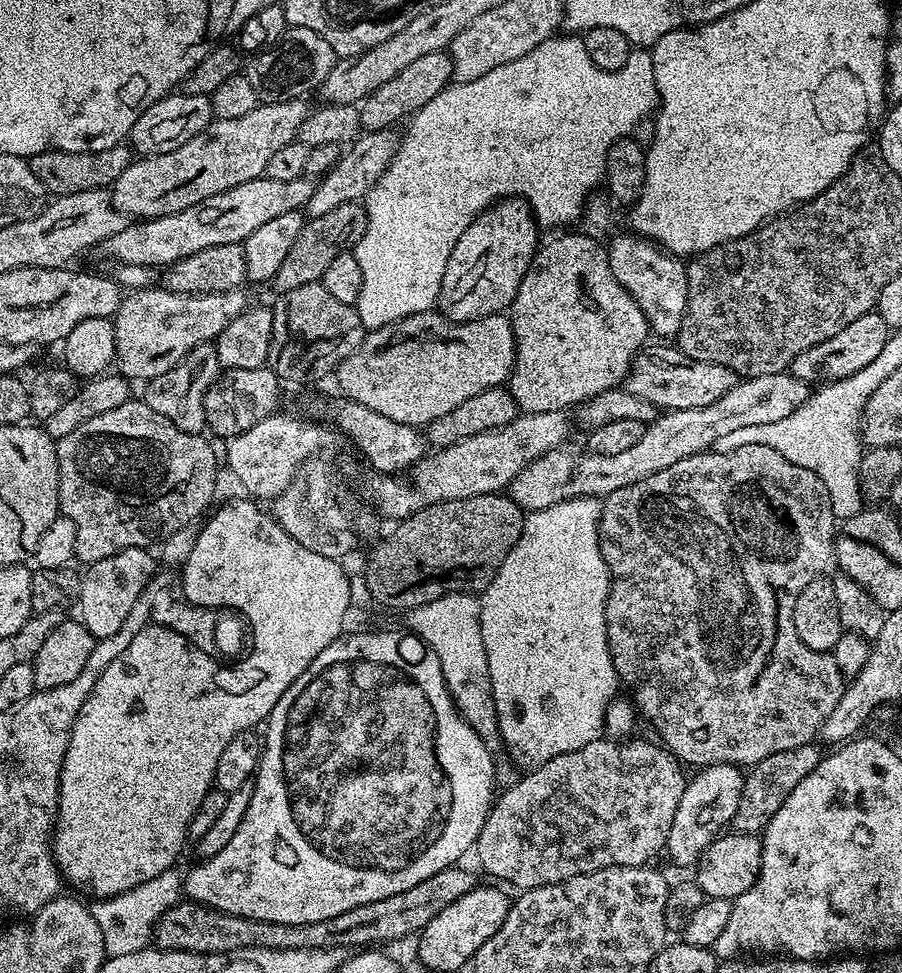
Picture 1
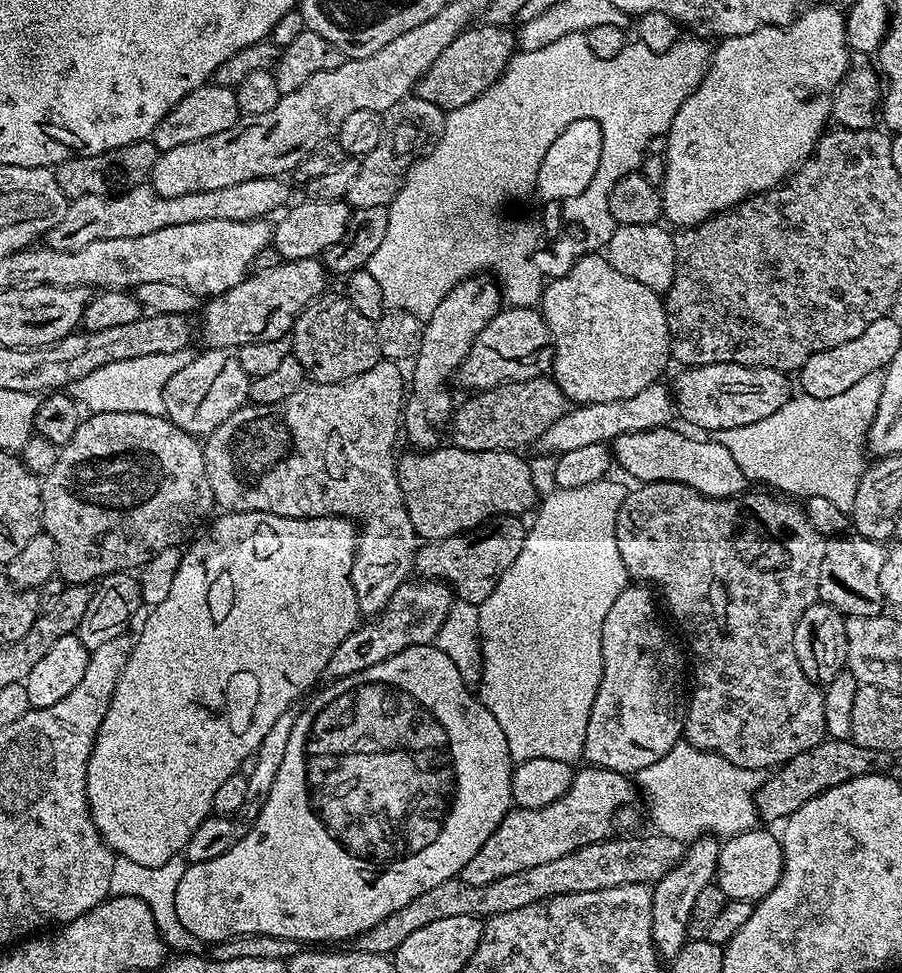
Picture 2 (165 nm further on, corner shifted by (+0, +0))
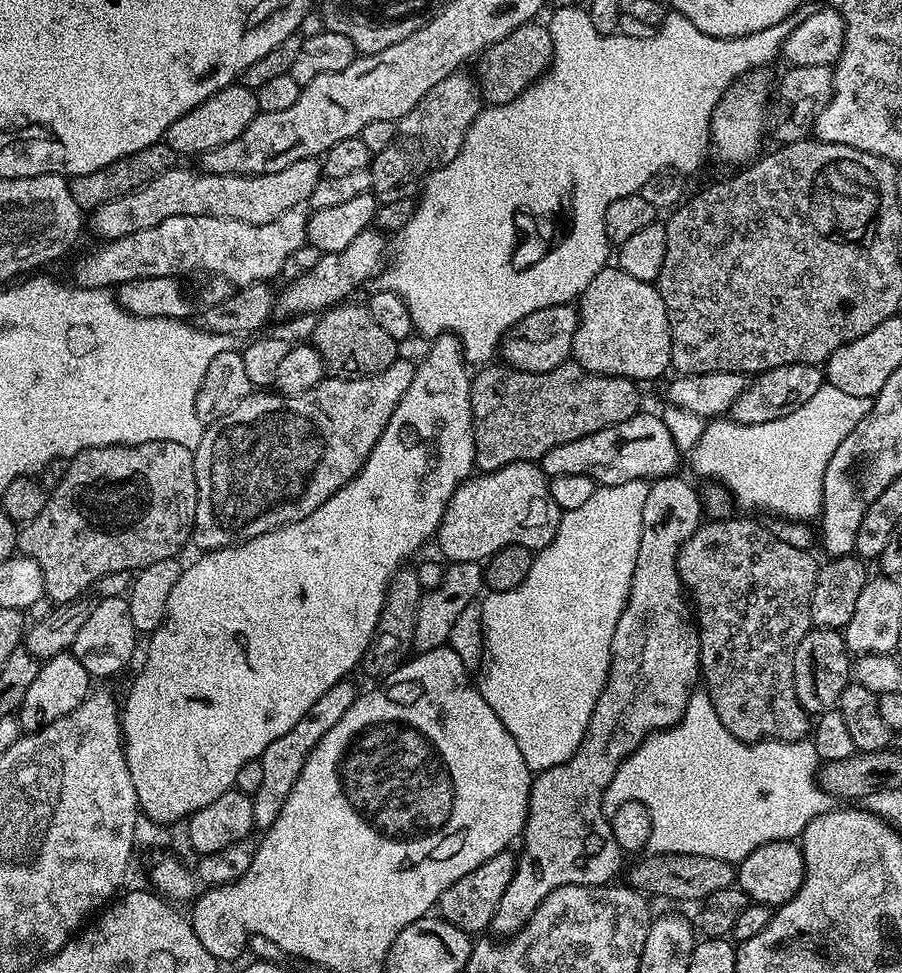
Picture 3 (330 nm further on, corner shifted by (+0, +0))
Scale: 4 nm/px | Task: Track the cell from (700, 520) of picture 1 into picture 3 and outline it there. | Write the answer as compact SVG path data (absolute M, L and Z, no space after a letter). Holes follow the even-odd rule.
M739 514L733 515L726 520L709 519L701 523L690 534L687 541L680 545L678 554L678 574L684 583L687 595L694 605L694 619L700 629L700 670L702 673L702 684L708 693L710 702L726 730L734 734L739 740L802 740L810 732L810 715L798 700L795 693L794 658L798 650L798 642L813 627L812 615L810 614L810 602L814 594L814 582L818 571L818 560L815 560L808 552L803 552L796 544L787 544L780 536L775 536L768 528L763 528L756 520L747 520Z

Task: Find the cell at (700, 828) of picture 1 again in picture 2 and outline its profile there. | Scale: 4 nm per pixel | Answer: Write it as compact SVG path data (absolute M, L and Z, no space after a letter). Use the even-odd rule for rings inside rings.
M711 834L699 836L685 847L680 865L670 870L670 874L662 877L657 884L651 885L650 922L654 930L654 946L661 957L676 956L682 950L682 946L688 943L690 910L694 910L694 901L698 898L698 893L716 879L720 846L721 841Z

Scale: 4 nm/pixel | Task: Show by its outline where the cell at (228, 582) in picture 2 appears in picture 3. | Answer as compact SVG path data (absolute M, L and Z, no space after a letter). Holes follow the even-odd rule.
M451 334L437 336L431 341L424 361L416 364L414 382L410 382L410 390L402 394L394 414L390 414L390 422L386 422L386 430L382 430L382 438L370 450L370 458L366 458L364 469L346 486L342 486L318 510L306 514L293 524L285 524L252 540L231 544L229 548L213 548L205 551L201 560L185 567L180 573L178 582L174 582L174 590L170 590L170 598L166 606L166 614L160 624L147 637L148 657L144 660L144 669L140 677L128 690L128 697L122 700L122 739L124 741L124 757L130 770L130 778L134 782L136 797L140 803L140 812L154 822L163 826L171 826L175 820L181 822L203 807L210 806L212 800L221 798L234 788L240 771L248 763L259 761L260 755L274 742L274 738L282 738L286 730L291 730L302 718L340 680L351 677L352 671L361 667L364 651L370 646L372 635L376 632L378 618L382 614L384 599L388 596L388 581L400 571L402 565L427 540L431 541L436 534L436 527L442 522L442 514L454 494L454 490L473 475L476 459L474 458L474 430L472 429L472 403L470 402L470 368L464 358L464 348L460 339Z

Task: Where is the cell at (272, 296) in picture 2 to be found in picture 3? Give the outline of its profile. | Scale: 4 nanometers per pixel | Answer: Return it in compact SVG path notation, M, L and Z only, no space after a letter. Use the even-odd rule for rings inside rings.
M375 227L367 228L350 246L345 246L343 250L337 252L326 252L318 258L318 264L312 270L302 274L296 280L285 283L284 289L278 292L278 308L288 312L289 317L302 316L305 314L319 314L329 308L335 308L338 304L343 304L349 299L351 292L356 292L368 279L379 277L386 264L386 253L389 251L390 244L387 244L385 233L377 230Z

